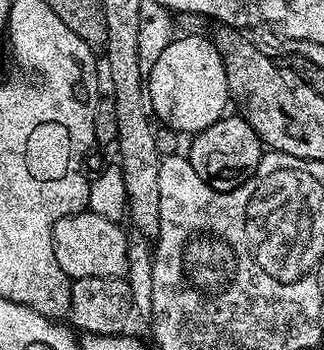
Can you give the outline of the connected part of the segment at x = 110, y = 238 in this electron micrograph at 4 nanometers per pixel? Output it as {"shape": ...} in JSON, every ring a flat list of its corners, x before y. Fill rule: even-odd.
{"shape":[[87,209,76,215,62,217,62,221,54,225,52,234,54,257,58,257,62,273,71,280,82,277,125,278,128,273,129,236,122,228,120,223,110,221,106,217,98,217,98,213]]}

